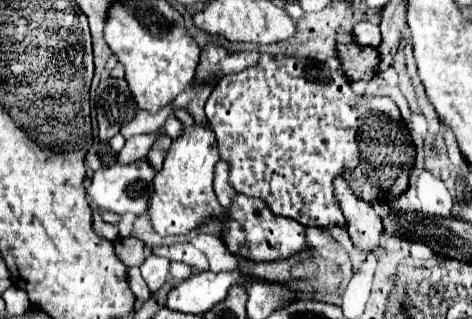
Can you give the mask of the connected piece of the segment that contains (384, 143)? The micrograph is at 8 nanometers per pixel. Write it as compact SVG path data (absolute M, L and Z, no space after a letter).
M261 53L257 65L247 67L247 71L225 75L217 83L207 99L205 113L217 135L219 155L229 163L229 183L235 191L263 199L273 215L295 219L305 227L345 227L345 215L339 209L333 187L339 175L351 185L365 175L379 191L377 199L391 199L393 185L401 181L401 175L409 179L415 167L415 143L395 101L391 97L357 95L347 75L333 73L327 65L313 59L279 59Z

